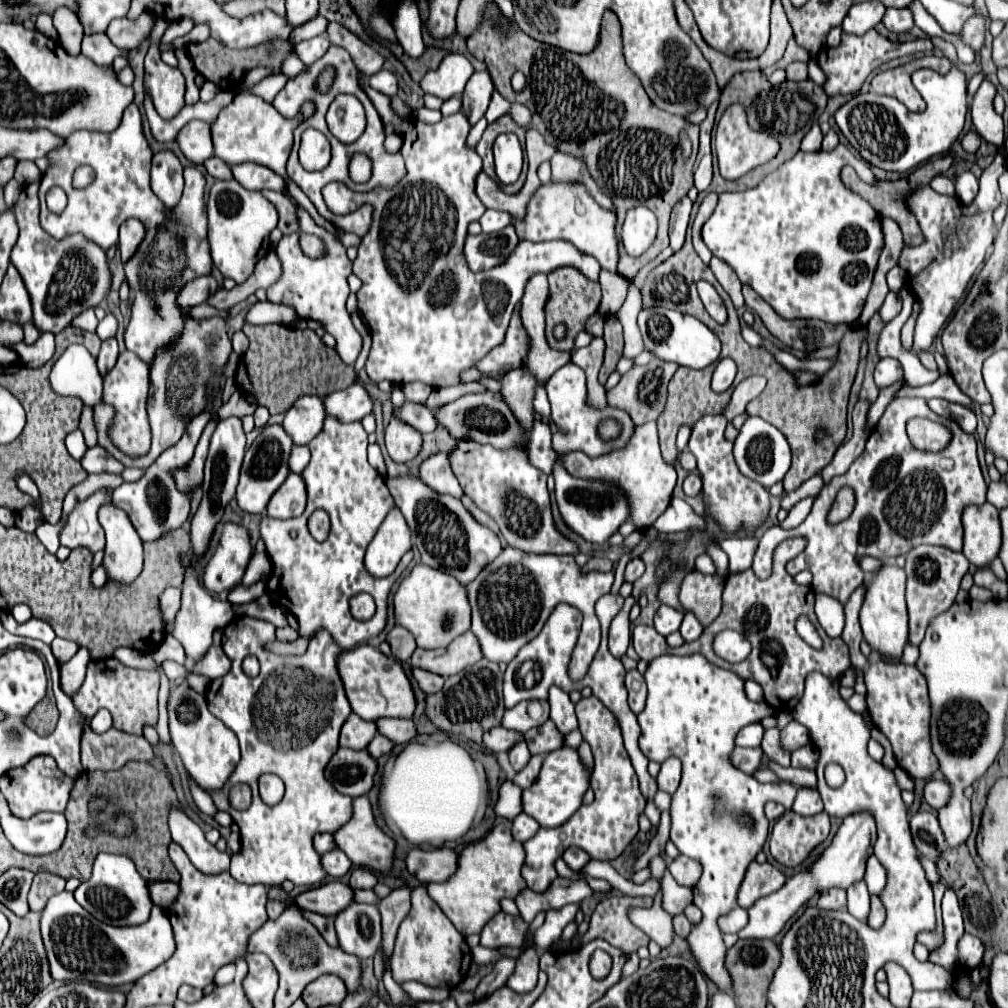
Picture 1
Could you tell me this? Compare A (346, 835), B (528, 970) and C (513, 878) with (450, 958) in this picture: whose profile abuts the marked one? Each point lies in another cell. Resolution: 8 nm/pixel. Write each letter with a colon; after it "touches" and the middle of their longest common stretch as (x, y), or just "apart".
A: apart
B: apart
C: touches (443, 912)

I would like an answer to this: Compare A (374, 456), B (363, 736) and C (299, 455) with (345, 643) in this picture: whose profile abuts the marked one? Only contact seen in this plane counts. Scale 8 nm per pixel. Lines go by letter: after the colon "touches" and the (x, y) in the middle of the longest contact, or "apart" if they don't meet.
A: touches (371, 465)
B: apart
C: touches (309, 459)

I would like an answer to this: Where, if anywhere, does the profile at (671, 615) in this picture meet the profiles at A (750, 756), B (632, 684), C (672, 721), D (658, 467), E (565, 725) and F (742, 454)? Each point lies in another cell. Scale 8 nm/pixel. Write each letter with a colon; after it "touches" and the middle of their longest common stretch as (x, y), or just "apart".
A: apart
B: apart
C: apart
D: apart
E: apart
F: apart

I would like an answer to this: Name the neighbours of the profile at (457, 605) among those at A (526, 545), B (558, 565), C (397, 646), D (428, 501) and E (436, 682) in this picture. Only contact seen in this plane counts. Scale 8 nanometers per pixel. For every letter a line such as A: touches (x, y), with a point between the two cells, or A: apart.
A: apart
B: touches (470, 607)
C: touches (409, 633)
D: touches (444, 572)
E: apart

